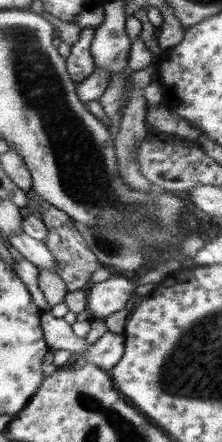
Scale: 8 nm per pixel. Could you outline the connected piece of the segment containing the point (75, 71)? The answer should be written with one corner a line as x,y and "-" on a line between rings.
83,28
79,40
72,46
71,53
66,58
67,73
76,85
95,70
95,59
90,49
95,30
95,28

